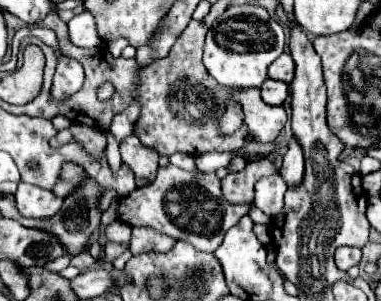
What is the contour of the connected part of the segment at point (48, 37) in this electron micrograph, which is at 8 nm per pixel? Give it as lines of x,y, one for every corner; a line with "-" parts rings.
26,25
24,27
31,29
31,34
28,34
26,37
37,37
44,41
46,45
50,45
50,47
56,47
56,45
58,45
58,43
56,43
56,35
54,35
52,29
48,29
48,27
40,27
38,25

